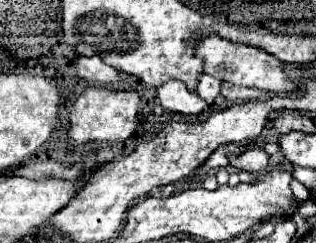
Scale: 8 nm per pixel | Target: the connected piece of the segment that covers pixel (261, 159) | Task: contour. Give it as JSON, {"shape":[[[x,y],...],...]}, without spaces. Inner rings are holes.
{"shape":[[[249,149],[241,155],[233,155],[229,157],[231,165],[241,169],[241,171],[249,171],[249,173],[259,173],[265,171],[269,167],[269,153],[265,149]]]}

